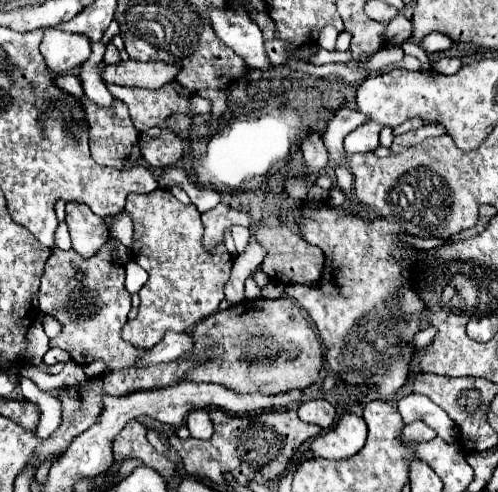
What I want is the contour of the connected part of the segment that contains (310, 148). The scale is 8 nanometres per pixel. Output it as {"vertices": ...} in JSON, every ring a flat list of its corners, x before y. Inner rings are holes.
{"vertices":[[310,133,302,141,302,153,304,153,304,163,310,169,310,173,318,175,318,173,322,173,328,167,326,149,324,149,324,143,322,143,318,133]]}

